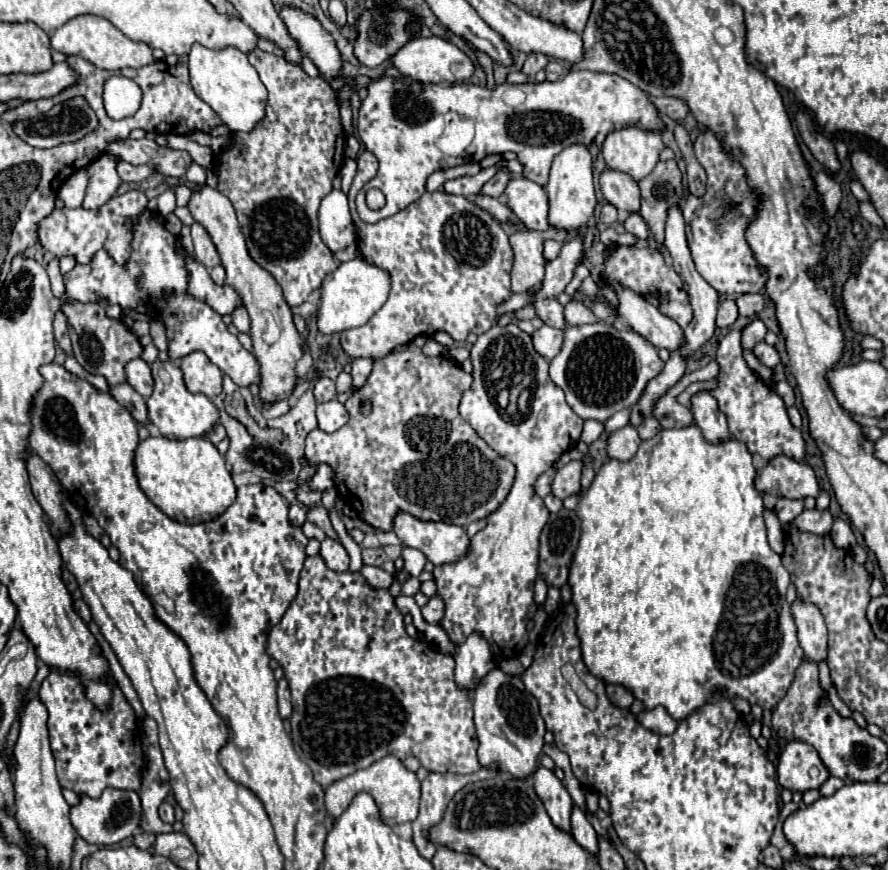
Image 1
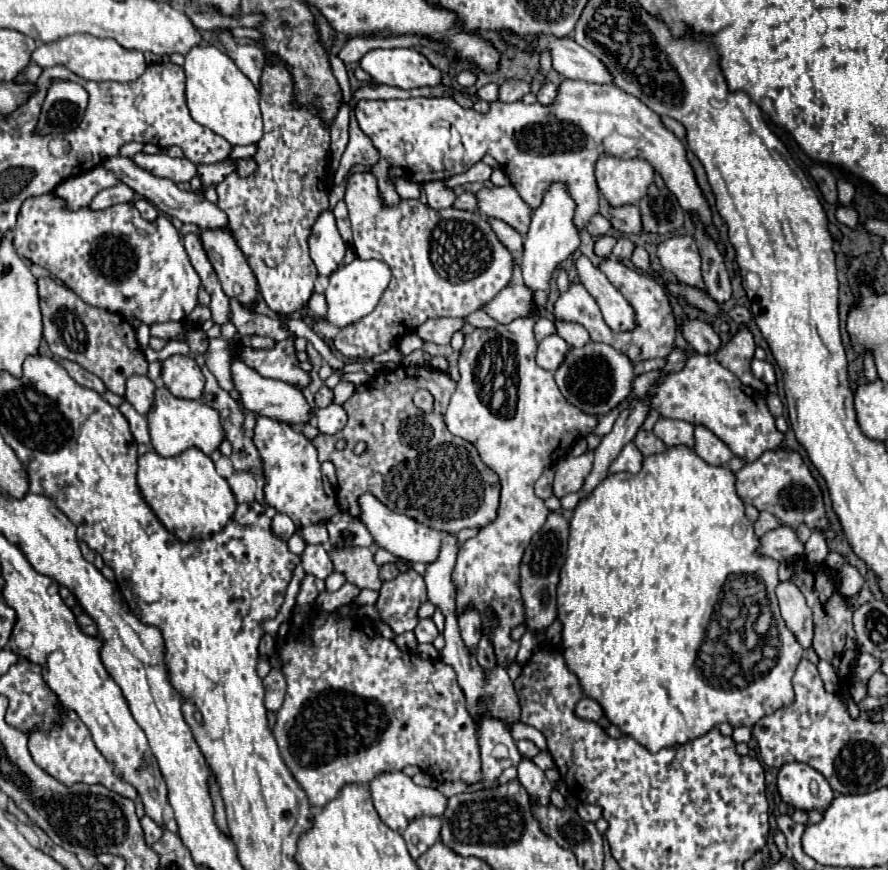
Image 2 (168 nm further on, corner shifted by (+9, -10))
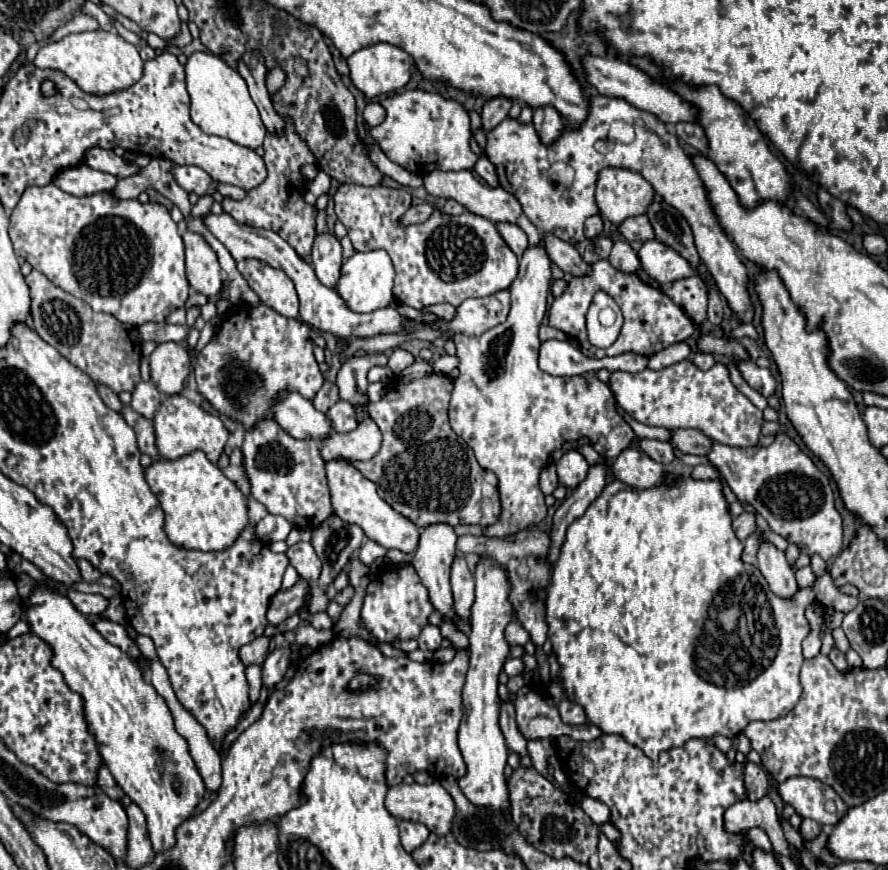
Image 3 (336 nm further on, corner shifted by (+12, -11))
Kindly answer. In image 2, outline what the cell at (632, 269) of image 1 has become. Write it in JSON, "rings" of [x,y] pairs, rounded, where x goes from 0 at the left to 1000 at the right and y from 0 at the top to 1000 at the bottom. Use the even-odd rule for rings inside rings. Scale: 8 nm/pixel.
{"rings":[[[769,366],[767,384],[787,407],[805,407],[812,398],[812,391],[803,377],[787,366]]]}

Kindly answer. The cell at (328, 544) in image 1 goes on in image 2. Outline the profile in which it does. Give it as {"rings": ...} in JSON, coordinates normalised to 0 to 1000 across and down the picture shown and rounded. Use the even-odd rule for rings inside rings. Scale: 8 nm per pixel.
{"rings":[[[346,625],[343,634],[339,637],[339,648],[346,660],[352,660],[361,667],[375,657],[375,646],[361,625]]]}

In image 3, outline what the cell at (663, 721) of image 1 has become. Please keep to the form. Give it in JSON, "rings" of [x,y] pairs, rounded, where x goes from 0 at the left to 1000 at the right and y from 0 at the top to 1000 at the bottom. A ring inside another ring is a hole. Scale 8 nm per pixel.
{"rings":[[[588,790],[581,797],[581,831],[592,849],[610,849],[637,845],[649,852],[667,852],[678,845],[678,840],[667,833],[642,834],[633,831],[628,815],[617,810],[615,803],[599,790]]]}

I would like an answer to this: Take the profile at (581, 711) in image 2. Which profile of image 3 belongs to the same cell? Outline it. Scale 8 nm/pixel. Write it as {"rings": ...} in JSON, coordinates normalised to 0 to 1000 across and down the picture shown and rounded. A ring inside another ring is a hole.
{"rings":[[[633,803],[628,817],[633,820],[633,829],[640,831],[640,833],[655,833],[655,831],[660,831],[658,815],[653,810],[649,810],[649,808],[642,808],[640,803]]]}

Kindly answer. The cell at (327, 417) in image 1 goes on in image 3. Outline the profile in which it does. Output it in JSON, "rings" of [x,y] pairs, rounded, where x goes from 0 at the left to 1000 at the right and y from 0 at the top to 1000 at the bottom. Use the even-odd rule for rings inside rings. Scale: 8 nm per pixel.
{"rings":[[[381,461],[378,466],[374,466],[369,470],[369,482],[374,484],[374,491],[376,495],[381,498],[390,498],[390,495],[399,495],[403,491],[403,484],[401,484],[401,472],[399,472],[399,466],[392,463],[392,461]]]}

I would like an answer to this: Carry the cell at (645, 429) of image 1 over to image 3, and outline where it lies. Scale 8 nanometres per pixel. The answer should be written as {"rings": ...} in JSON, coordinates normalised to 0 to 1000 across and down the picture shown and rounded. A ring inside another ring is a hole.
{"rings":[[[723,505],[721,507],[721,516],[734,525],[736,530],[745,532],[745,534],[755,534],[757,528],[759,528],[759,516],[755,509],[748,509],[748,507],[741,507],[741,505]]]}

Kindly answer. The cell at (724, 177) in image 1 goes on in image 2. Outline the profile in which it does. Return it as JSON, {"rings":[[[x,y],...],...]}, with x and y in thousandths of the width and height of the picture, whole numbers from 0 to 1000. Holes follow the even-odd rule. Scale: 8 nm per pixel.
{"rings":[[[756,271],[742,280],[740,294],[747,308],[756,313],[767,326],[783,326],[783,331],[792,331],[789,294],[778,271]]]}

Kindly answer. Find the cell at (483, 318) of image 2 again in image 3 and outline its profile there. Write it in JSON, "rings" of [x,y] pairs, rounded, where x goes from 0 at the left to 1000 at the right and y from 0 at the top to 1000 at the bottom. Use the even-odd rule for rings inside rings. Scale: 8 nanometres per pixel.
{"rings":[[[495,348],[495,351],[484,351],[484,353],[477,353],[475,360],[489,360],[498,367],[509,367],[511,364],[511,353],[505,351],[505,348]]]}

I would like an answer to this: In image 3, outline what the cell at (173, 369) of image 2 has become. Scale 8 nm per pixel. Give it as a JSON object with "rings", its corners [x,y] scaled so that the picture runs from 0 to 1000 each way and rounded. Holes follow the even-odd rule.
{"rings":[[[196,392],[178,394],[167,417],[169,417],[171,440],[182,452],[198,454],[205,449],[207,436],[214,426],[214,408],[203,394]]]}

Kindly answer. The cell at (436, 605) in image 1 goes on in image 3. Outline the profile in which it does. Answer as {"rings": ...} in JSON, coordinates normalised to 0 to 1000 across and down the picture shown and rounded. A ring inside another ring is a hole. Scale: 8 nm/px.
{"rings":[[[480,718],[471,732],[471,744],[477,748],[477,746],[484,746],[484,748],[491,748],[495,746],[495,739],[498,739],[498,730],[495,730],[495,723],[489,721],[489,718]]]}

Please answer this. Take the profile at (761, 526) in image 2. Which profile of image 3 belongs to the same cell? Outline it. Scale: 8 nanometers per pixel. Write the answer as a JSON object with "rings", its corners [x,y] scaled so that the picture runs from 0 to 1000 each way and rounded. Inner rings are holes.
{"rings":[[[833,590],[831,594],[827,594],[824,597],[824,608],[827,608],[827,613],[829,613],[829,617],[833,620],[833,622],[838,622],[845,613],[849,613],[851,610],[851,594],[847,592],[847,590]]]}

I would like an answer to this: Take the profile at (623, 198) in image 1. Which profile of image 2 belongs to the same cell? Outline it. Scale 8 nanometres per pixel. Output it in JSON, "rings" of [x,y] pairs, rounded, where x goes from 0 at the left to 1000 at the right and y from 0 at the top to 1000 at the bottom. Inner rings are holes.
{"rings":[[[715,234],[704,237],[688,237],[688,260],[702,269],[720,269],[722,267],[722,248]]]}

